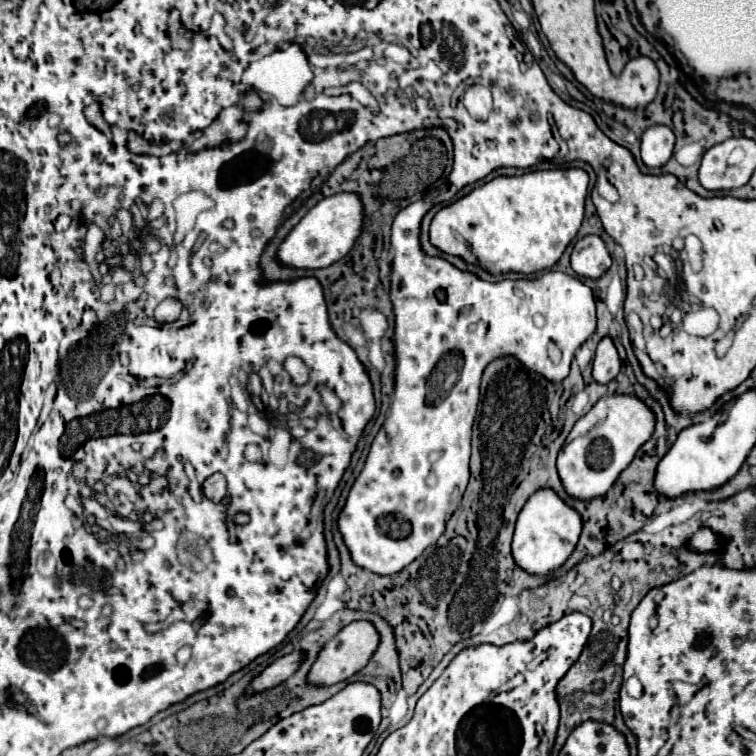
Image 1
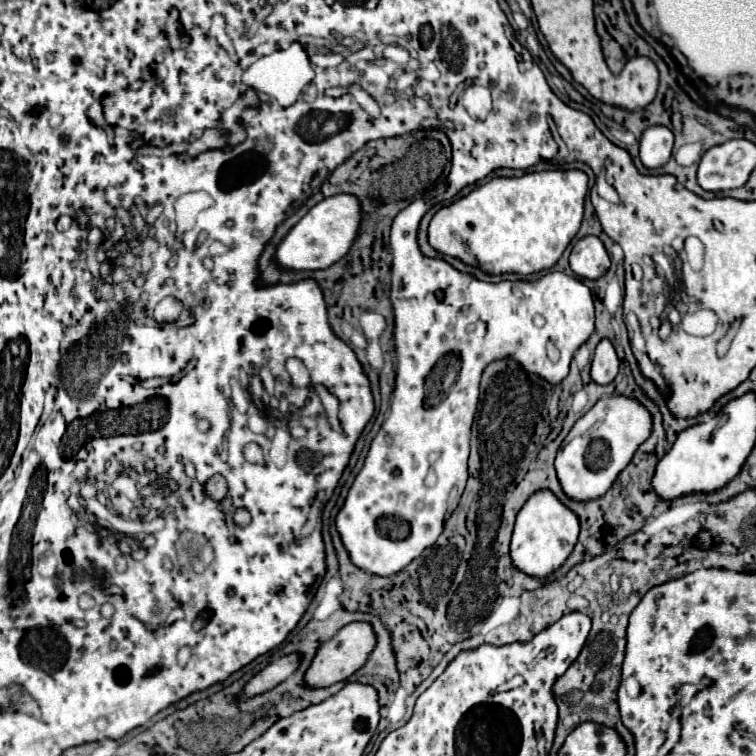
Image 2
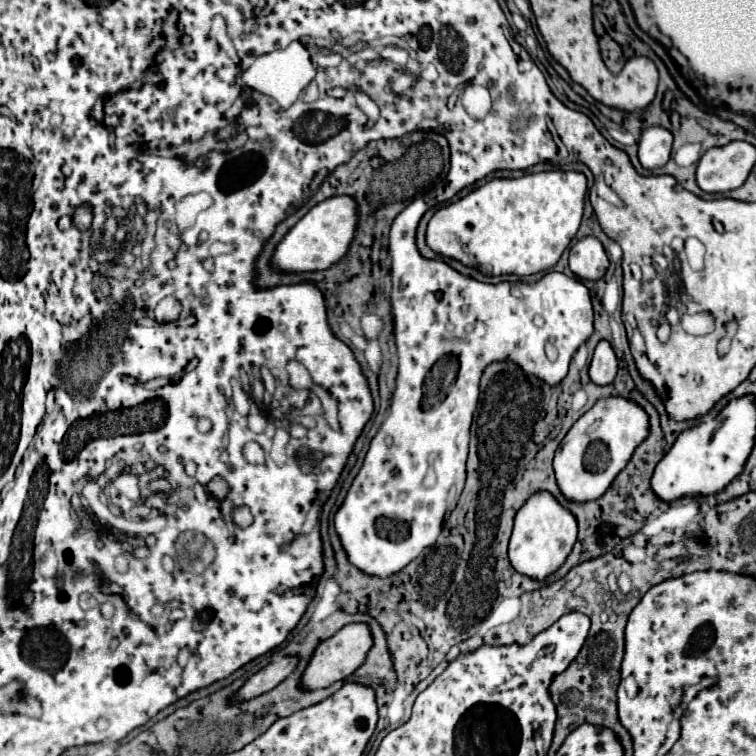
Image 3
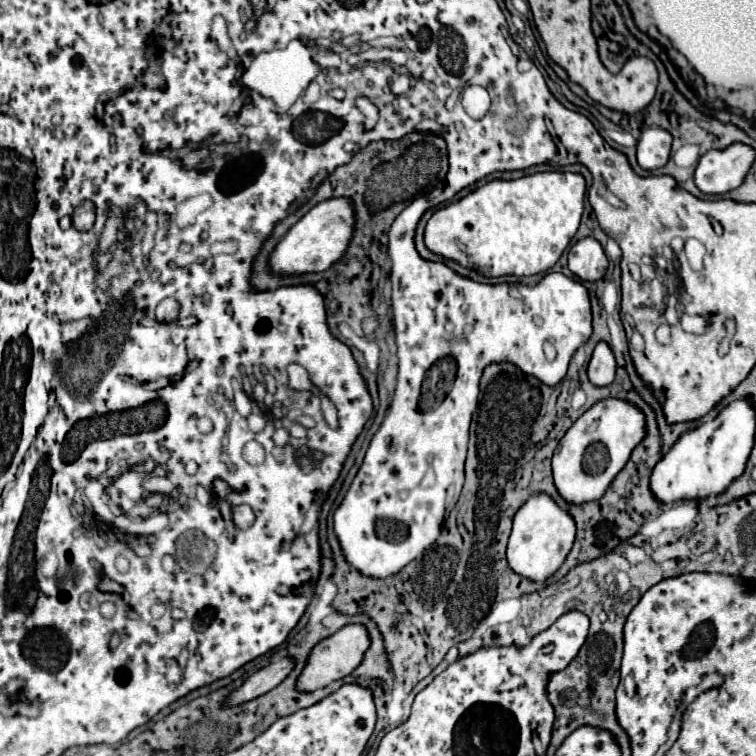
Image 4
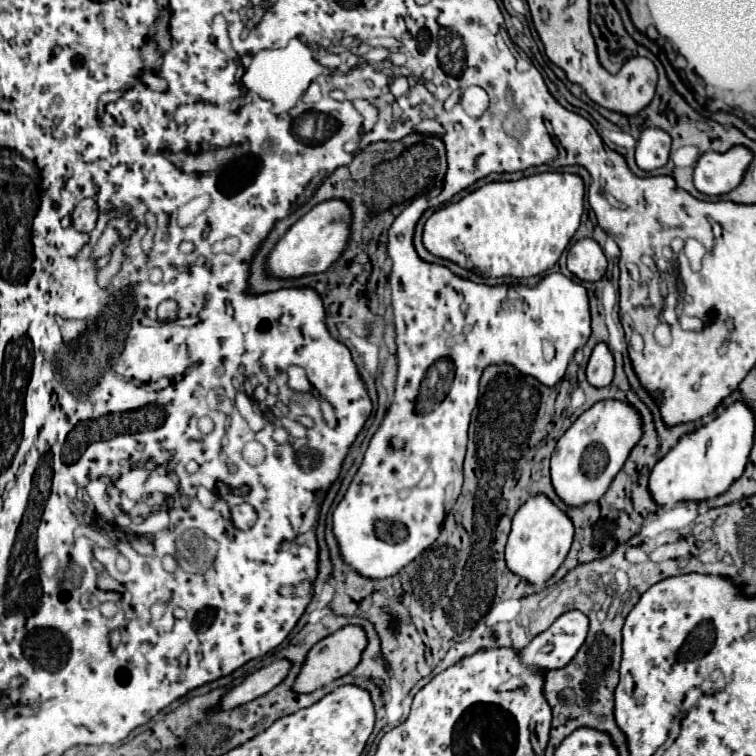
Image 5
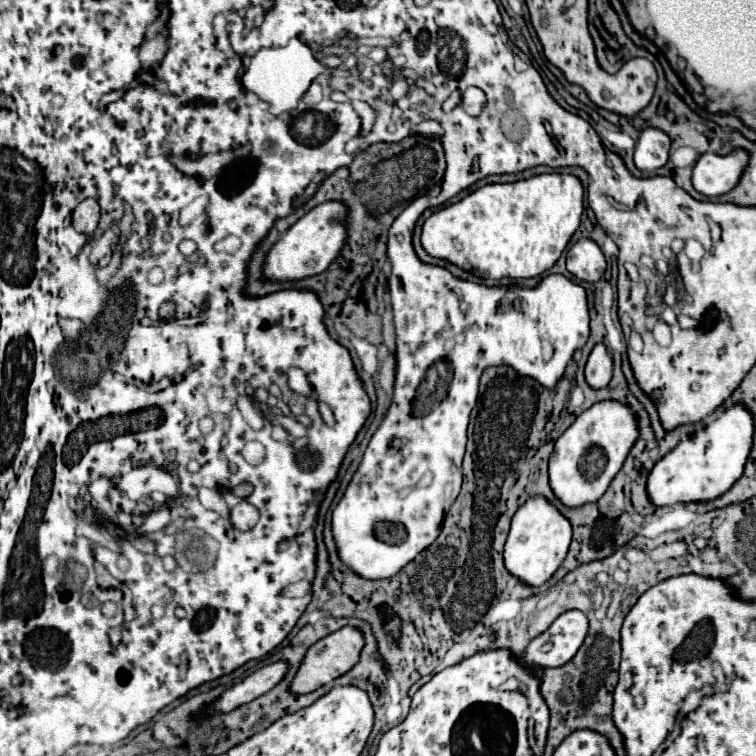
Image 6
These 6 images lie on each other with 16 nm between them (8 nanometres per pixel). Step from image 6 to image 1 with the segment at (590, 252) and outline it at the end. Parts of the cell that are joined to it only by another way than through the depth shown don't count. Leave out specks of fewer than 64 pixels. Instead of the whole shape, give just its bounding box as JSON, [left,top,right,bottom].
[570,234,612,278]

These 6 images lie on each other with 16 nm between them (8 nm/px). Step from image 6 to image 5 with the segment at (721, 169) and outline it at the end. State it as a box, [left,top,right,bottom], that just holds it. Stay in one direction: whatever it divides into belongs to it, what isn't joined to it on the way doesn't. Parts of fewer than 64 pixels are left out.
[694,144,754,196]

